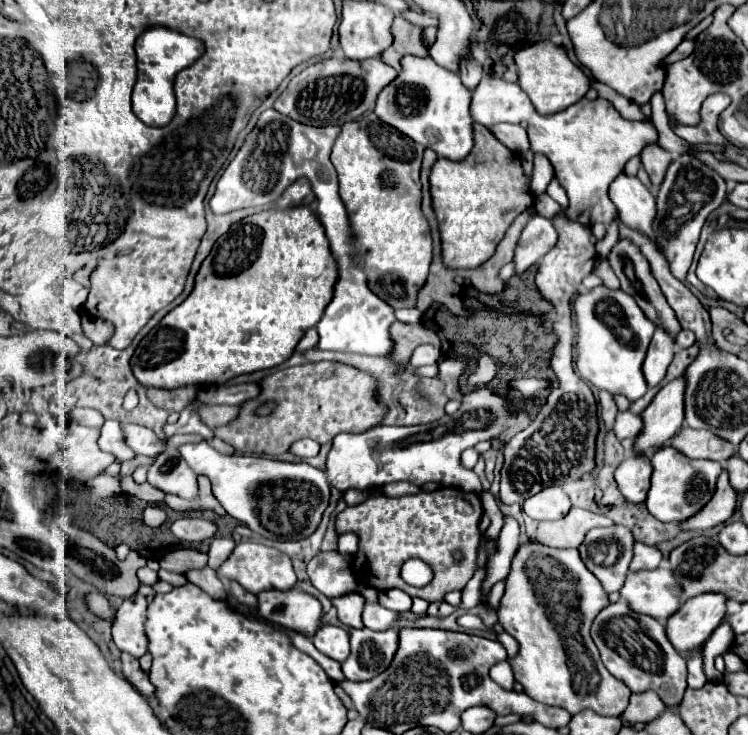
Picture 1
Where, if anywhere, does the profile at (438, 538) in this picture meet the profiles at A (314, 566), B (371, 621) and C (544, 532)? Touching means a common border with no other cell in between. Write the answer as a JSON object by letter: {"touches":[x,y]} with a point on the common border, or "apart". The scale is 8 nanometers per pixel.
{"A":{"touches":[355,575]},"B":{"touches":[372,587]},"C":"apart"}

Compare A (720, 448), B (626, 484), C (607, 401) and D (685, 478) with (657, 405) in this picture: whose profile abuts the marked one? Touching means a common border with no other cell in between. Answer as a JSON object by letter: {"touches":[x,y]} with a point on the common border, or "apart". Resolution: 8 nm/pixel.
{"A":{"touches":[676,433]},"B":{"touches":[641,454]},"C":"apart","D":{"touches":[659,447]}}

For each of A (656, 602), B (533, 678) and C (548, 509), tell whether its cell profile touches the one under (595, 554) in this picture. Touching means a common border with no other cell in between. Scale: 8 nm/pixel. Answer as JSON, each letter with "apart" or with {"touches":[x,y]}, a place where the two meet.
{"A":{"touches":[624,581]},"B":{"touches":[591,572]},"C":"apart"}

